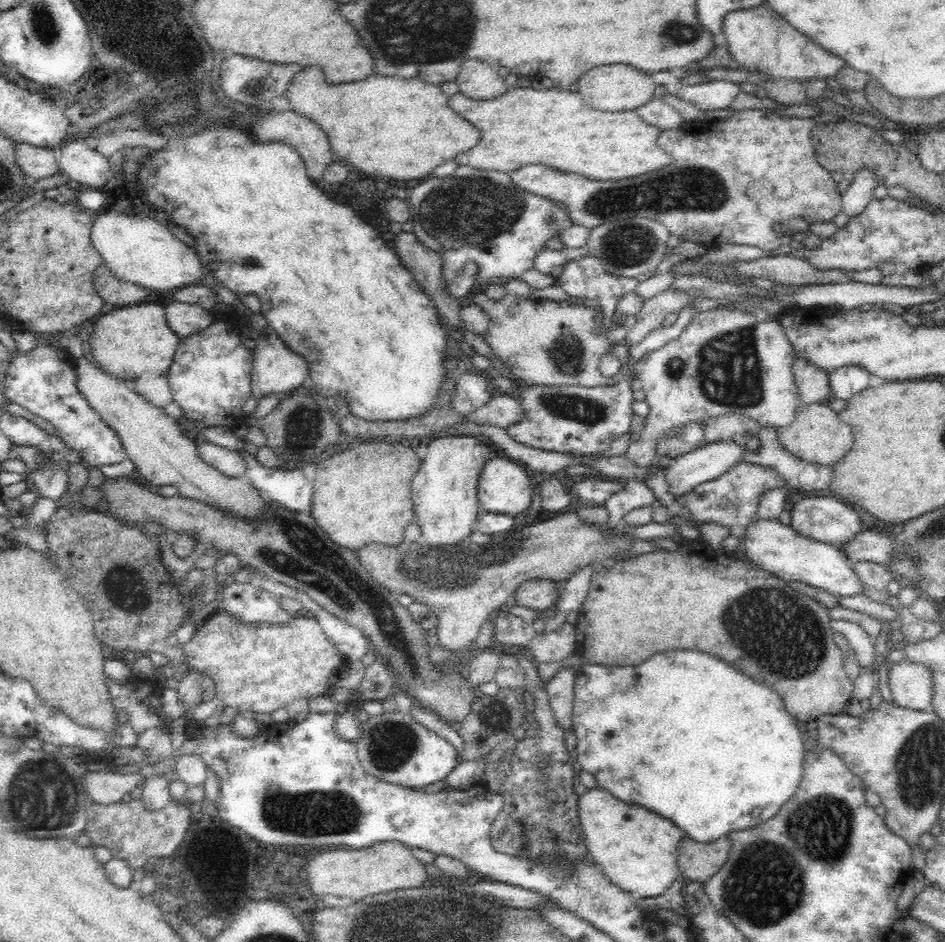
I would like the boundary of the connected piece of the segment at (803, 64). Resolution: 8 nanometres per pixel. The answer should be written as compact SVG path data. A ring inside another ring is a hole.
M765 4L728 12L724 15L722 24L723 42L726 43L738 69L761 73L766 79L781 78L792 81L804 81L808 78L826 79L835 76L846 66L836 56L824 52L824 48L820 48L818 44L812 44L812 39L802 36Z

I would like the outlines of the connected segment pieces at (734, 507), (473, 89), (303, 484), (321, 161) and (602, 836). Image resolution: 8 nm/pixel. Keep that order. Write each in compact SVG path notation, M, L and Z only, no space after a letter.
M742 463L716 479L696 484L690 492L678 496L676 502L700 523L718 523L734 531L742 531L758 520L758 505L765 492L786 487L787 483L772 468Z
M466 60L454 82L462 94L478 100L490 100L508 90L502 76L504 74L498 74L488 64L482 64L478 60Z
M248 453L241 457L247 465L244 477L254 488L288 510L311 512L313 482L308 482L303 470L268 469Z
M290 109L272 115L266 115L263 110L259 110L256 118L258 120L256 120L254 128L252 128L254 134L252 139L256 143L280 142L294 147L304 161L308 179L318 182L322 178L322 172L332 162L332 152L330 152L330 144L328 144L326 136L324 136L324 131L320 129L318 124L302 115L297 115Z
M597 786L586 789L583 794L577 796L577 805L580 829L584 835L588 856L600 866L604 875L616 884L616 887L630 893L634 901L661 896L673 882L681 878L677 850L686 834L672 821L658 816L656 812L648 812L646 808L640 808L637 804L624 803Z

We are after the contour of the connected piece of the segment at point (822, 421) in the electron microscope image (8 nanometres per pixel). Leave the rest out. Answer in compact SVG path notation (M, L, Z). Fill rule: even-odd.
M826 403L800 404L796 410L794 424L788 428L778 428L778 439L782 447L803 462L833 468L851 451L854 446L854 434L848 424L839 420L838 414Z

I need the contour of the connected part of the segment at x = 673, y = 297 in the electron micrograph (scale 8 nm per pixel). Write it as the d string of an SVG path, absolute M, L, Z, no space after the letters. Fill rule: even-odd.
M666 289L644 301L641 311L627 323L624 343L629 347L641 343L646 337L656 335L657 328L670 313L678 313L694 302L694 295Z

